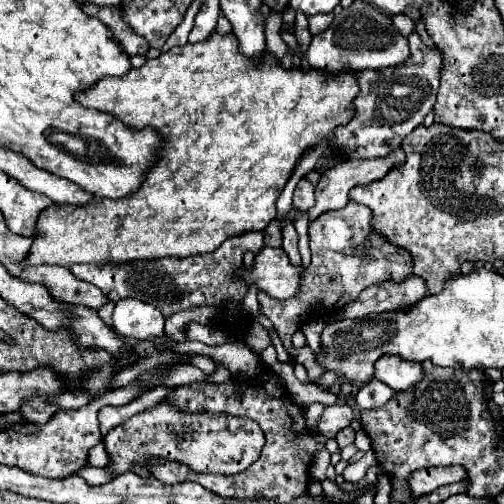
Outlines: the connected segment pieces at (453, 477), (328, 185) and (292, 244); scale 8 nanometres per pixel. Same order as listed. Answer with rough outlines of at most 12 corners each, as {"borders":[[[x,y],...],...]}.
{"borders":[[[462,466],[424,468],[410,476],[420,496],[466,478]],[[396,148],[386,158],[346,160],[328,168],[316,186],[310,220],[344,208],[354,186],[380,180],[404,164]],[[294,226],[282,228],[284,252],[300,266],[298,234]]]}

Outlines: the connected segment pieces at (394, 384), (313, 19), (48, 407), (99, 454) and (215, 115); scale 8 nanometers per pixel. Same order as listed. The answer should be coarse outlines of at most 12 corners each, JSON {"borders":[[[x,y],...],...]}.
{"borders":[[[386,354],[374,364],[374,376],[390,388],[418,384],[418,362]],[[318,13],[307,17],[312,36],[332,24],[334,14]],[[32,400],[20,410],[28,422],[46,424],[60,408]],[[104,444],[92,448],[88,464],[106,468],[110,464]],[[174,46],[76,96],[166,144],[132,198],[40,214],[24,264],[266,230],[354,70]]]}

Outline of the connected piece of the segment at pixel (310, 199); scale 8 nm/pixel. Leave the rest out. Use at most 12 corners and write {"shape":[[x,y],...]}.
{"shape":[[302,178],[294,190],[294,210],[314,206],[314,186]]}

